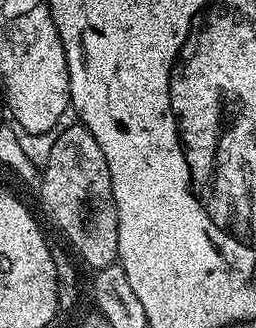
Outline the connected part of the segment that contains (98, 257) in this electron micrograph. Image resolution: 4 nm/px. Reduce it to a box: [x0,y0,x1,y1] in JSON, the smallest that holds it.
[39,124,119,271]

